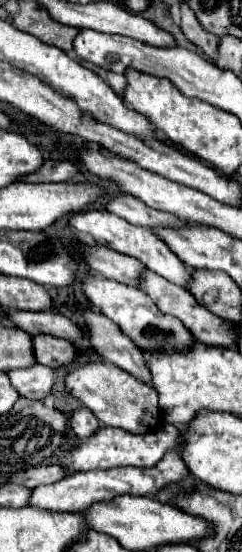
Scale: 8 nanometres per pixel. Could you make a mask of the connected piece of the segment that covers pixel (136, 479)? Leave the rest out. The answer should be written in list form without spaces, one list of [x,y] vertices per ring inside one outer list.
[[[166,453],[166,457],[156,463],[150,469],[138,469],[138,467],[114,467],[106,471],[78,471],[70,473],[62,481],[54,485],[40,485],[32,491],[30,505],[50,509],[50,511],[74,511],[82,513],[96,501],[108,501],[110,497],[120,495],[156,495],[160,489],[168,487],[170,483],[182,481],[190,475],[186,469],[186,463],[176,453]]]

